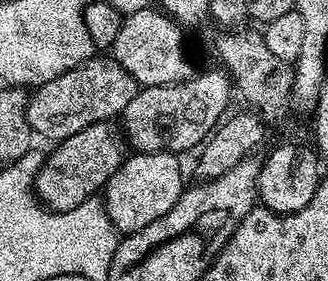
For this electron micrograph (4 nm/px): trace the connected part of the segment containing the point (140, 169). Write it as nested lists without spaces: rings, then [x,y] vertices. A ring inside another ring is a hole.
[[[134,152],[123,161],[119,170],[107,180],[104,187],[104,205],[112,224],[119,235],[135,234],[140,228],[148,228],[152,220],[160,220],[164,212],[172,209],[172,204],[180,200],[184,189],[182,166],[179,155],[156,152],[143,154]]]

